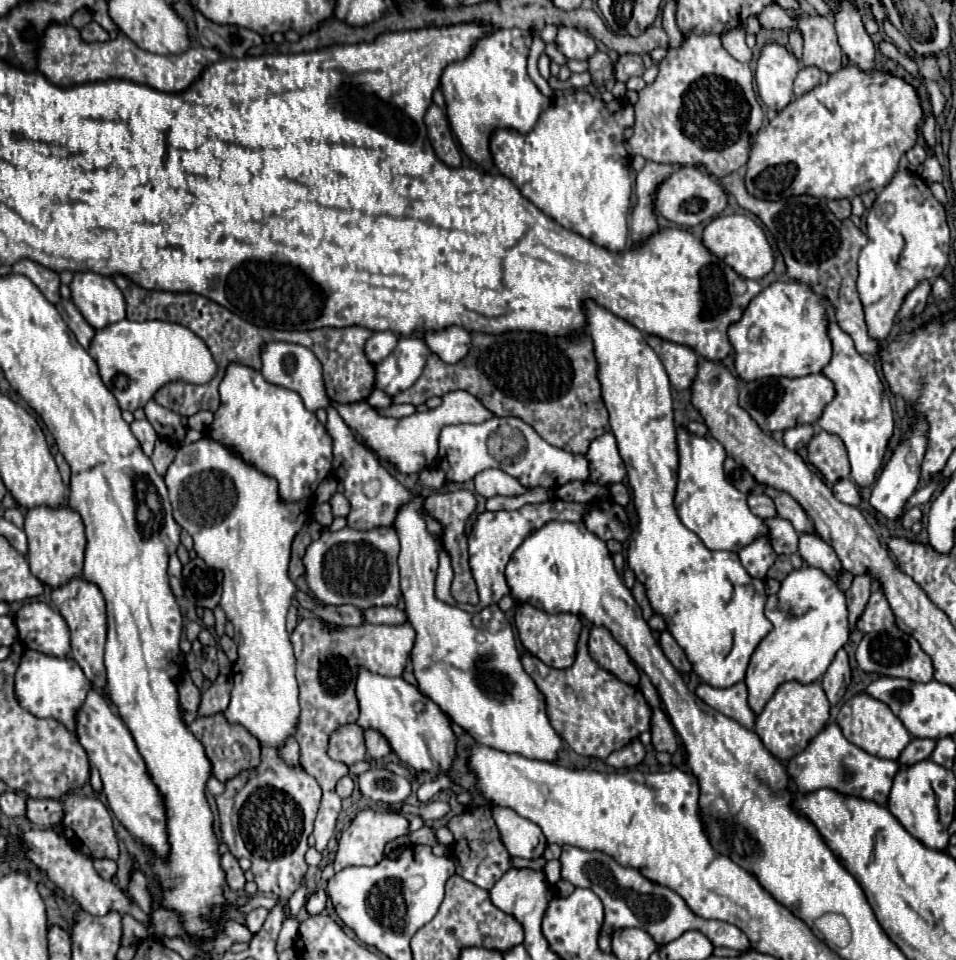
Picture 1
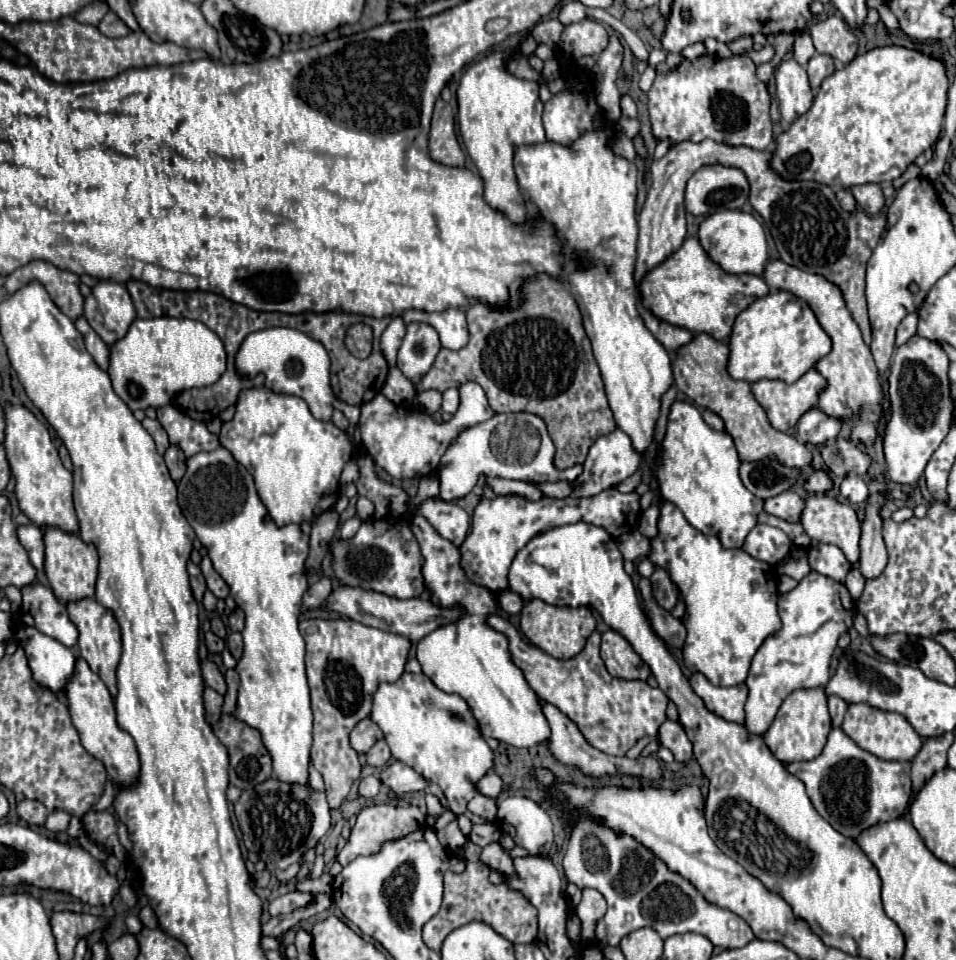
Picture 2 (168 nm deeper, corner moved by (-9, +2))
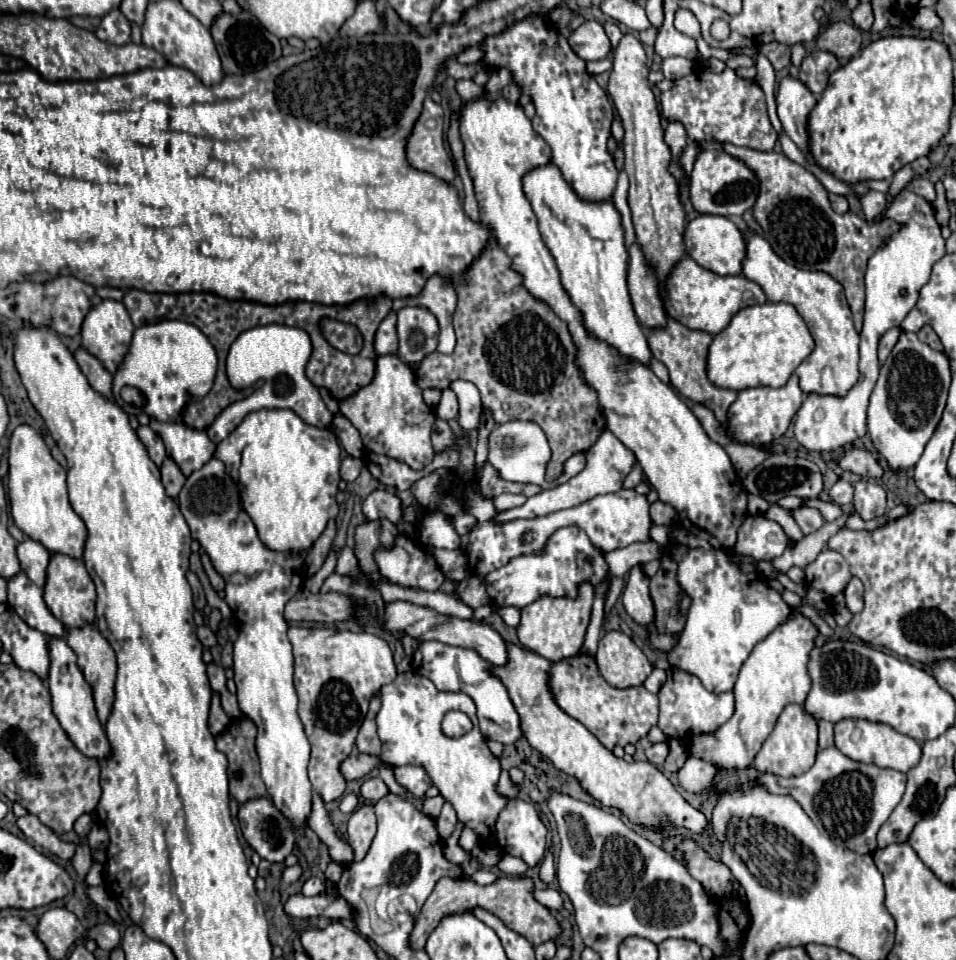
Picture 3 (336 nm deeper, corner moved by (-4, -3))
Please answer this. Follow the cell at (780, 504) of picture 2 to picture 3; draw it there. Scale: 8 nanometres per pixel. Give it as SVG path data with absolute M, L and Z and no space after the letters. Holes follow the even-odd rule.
M804 506L804 508L792 510L790 514L792 514L792 518L796 520L796 524L800 526L800 530L804 534L812 534L812 532L816 532L824 524L824 518L822 518L822 514L816 508L806 508Z

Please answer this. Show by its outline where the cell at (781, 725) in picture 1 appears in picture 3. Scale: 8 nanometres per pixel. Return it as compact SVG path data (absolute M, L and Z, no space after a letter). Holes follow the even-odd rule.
M788 704L782 710L774 730L762 744L760 752L756 754L752 766L760 772L770 772L776 776L798 776L800 772L806 772L814 764L816 752L818 752L818 722L816 722L816 718L810 716L802 704Z

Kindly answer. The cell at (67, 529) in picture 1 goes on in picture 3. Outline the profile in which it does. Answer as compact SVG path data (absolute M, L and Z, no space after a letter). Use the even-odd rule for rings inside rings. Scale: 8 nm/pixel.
M52 554L48 572L46 572L46 584L44 584L44 602L50 608L50 612L66 626L84 626L88 622L94 622L94 604L96 604L96 590L90 574L84 568L84 562L72 556L64 554Z

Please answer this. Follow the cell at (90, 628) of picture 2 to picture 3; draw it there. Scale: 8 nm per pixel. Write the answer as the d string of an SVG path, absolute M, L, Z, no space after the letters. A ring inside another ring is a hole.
M84 624L80 628L70 628L66 634L66 642L68 646L76 652L78 656L78 666L84 672L88 684L94 690L94 702L96 702L96 710L98 710L98 718L102 724L106 724L108 716L110 716L110 708L114 702L114 680L116 680L116 654L112 650L112 646L108 644L108 640L102 636L102 632L98 630L96 624Z

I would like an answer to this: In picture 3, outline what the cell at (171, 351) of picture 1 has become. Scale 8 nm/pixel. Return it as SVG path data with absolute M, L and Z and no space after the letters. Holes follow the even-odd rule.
M162 320L158 324L146 324L134 330L130 348L122 358L114 380L112 398L128 414L138 416L140 412L156 420L182 420L182 410L190 400L200 400L206 396L216 378L216 350L200 328L182 320ZM124 386L134 386L140 390L142 404L128 404L120 390Z

